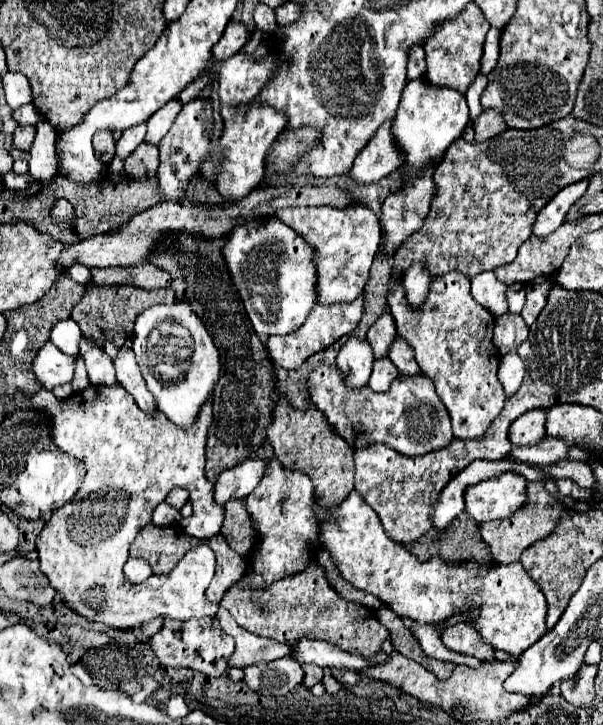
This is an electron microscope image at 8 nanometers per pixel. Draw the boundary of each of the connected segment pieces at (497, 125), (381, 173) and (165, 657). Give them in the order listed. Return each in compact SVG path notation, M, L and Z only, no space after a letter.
M484 110L472 126L476 132L476 142L486 142L488 138L502 134L506 130L506 122L498 110Z
M384 122L384 126L372 136L372 142L368 142L368 146L356 156L348 174L356 184L374 184L392 174L400 164L402 156L390 134L390 122Z
M166 618L162 630L150 640L150 646L164 666L192 668L216 678L228 668L228 658L234 652L234 638L224 634L214 618L191 618L188 622L176 622Z

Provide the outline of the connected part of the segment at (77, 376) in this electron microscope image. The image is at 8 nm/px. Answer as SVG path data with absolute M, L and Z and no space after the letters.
M79 357L76 362L75 372L71 384L74 393L77 394L92 386L87 376L84 361L81 357Z

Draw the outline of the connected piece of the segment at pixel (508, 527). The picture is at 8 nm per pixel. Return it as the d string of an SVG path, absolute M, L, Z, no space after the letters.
M528 482L528 502L512 514L512 518L504 518L500 522L484 522L480 524L480 536L492 550L492 558L496 564L514 564L520 560L522 552L532 546L534 542L550 536L560 522L562 514L568 514L572 510L570 504L558 502L542 482Z

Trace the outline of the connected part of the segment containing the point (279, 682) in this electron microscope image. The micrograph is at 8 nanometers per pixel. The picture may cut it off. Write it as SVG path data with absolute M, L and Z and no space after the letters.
M280 658L268 664L244 668L244 682L264 696L282 696L302 682L302 666L294 658Z

